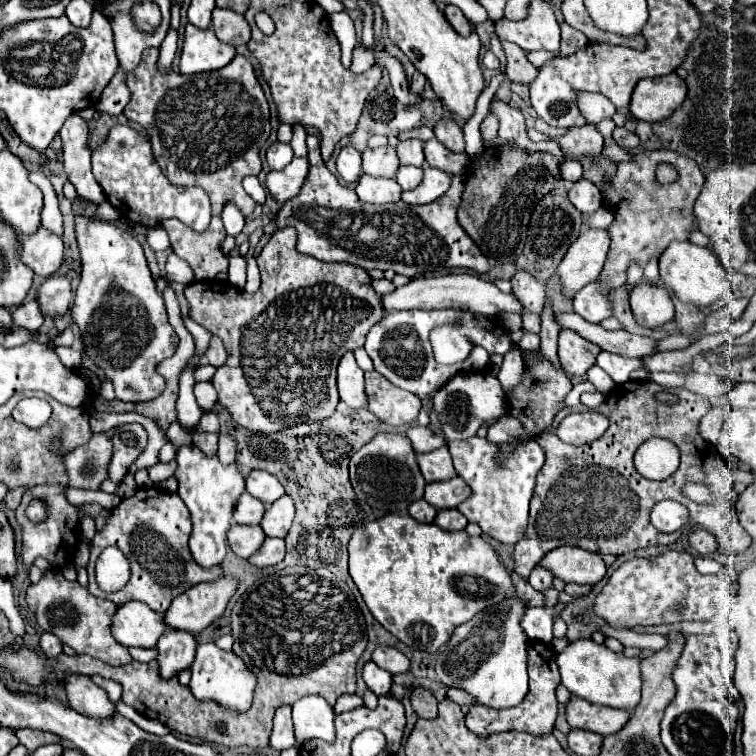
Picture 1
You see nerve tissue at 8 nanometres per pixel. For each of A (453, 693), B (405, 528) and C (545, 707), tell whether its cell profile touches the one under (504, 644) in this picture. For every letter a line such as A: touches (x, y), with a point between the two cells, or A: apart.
A: touches (465, 691)
B: touches (471, 618)
C: touches (527, 686)

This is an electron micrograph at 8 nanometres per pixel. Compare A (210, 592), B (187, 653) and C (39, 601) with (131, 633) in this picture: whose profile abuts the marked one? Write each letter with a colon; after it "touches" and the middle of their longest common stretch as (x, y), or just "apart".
A: touches (164, 621)
B: touches (160, 637)
C: touches (112, 633)

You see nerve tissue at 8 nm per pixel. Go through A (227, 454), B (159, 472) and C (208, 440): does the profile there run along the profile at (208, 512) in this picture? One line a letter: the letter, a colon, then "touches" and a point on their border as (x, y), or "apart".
A: touches (222, 463)
B: touches (176, 467)
C: touches (202, 451)

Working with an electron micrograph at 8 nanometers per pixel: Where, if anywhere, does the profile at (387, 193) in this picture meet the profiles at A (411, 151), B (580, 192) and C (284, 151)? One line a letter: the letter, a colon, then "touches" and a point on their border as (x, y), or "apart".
A: apart
B: apart
C: apart

